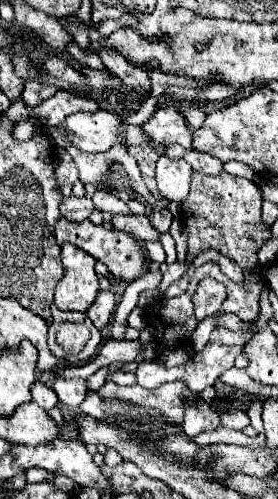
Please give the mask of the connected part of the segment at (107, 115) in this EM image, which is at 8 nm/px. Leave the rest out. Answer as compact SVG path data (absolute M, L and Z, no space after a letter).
M96 111L96 113L76 113L70 115L62 125L44 129L44 133L56 145L74 143L78 149L88 153L110 151L114 145L120 145L118 131L128 127L120 111Z

